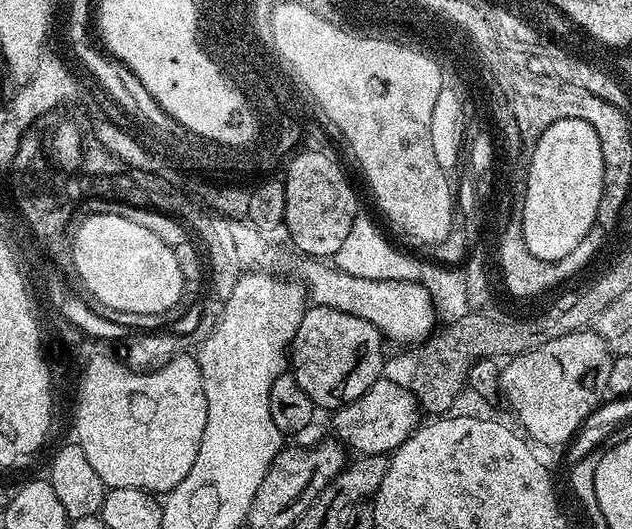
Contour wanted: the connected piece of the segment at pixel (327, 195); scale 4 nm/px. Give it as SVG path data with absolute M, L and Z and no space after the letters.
M306 151L287 163L288 175L282 178L286 188L284 226L292 242L308 258L331 259L342 248L358 213L356 194L344 170L331 153Z

